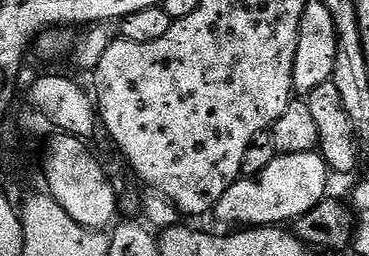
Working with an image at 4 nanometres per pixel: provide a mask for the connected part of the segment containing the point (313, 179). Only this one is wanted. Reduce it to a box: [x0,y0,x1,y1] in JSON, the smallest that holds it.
[214,151,329,228]

